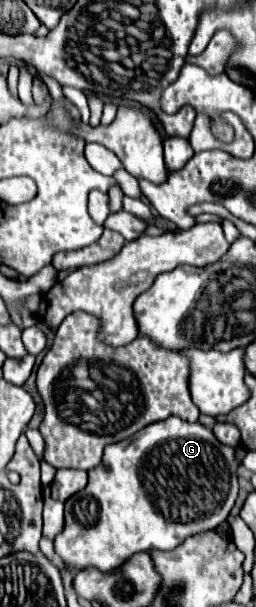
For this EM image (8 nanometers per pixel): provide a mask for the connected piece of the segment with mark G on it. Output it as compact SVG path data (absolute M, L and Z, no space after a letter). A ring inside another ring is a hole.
M169 416L167 420L159 420L147 428L141 428L139 432L135 432L135 436L127 438L127 440L121 440L121 442L115 442L115 444L107 444L107 448L103 450L103 458L101 458L101 464L95 466L93 470L89 470L89 482L83 490L79 490L77 494L73 494L67 502L65 502L65 530L55 538L55 552L65 560L65 564L69 568L89 568L89 566L95 566L99 568L101 572L109 572L113 568L117 568L119 564L123 564L129 556L133 556L135 552L149 552L153 548L159 548L159 550L171 550L175 546L179 546L187 536L193 536L193 534L199 534L199 532L207 532L207 530L213 530L217 528L219 524L223 524L235 504L235 498L237 498L237 460L235 460L235 448L227 448L225 444L219 444L219 440L215 440L213 432L209 428L205 428L203 424L199 422L185 422L181 420L179 416Z

